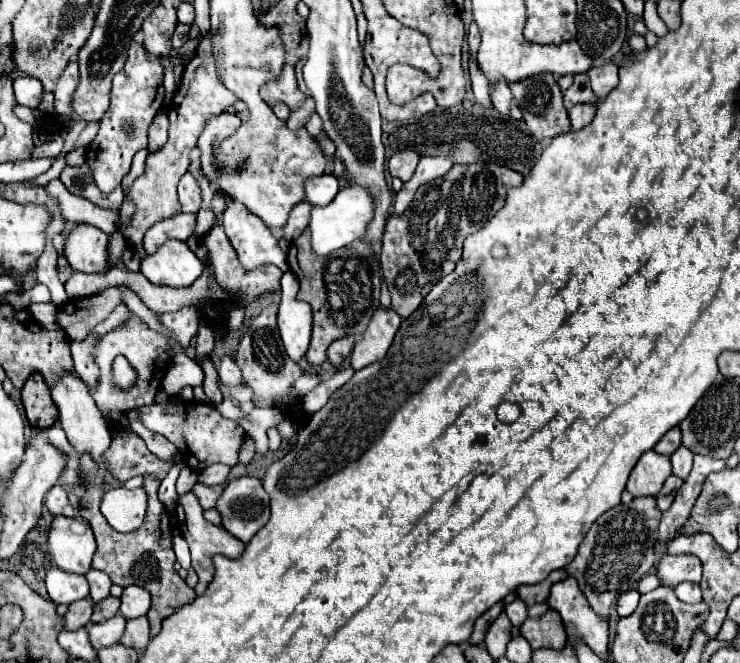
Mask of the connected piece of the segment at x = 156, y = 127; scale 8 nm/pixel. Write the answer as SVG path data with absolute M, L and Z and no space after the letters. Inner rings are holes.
M160 110L160 114L156 114L152 126L150 126L150 132L148 132L148 150L150 152L156 152L164 146L164 142L168 140L168 116L164 110Z

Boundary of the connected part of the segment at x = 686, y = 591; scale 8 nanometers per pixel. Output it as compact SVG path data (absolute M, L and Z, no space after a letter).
M682 582L674 588L676 596L682 600L682 602L688 602L688 604L696 604L702 600L702 592L700 592L700 586L698 584L692 584L692 582Z

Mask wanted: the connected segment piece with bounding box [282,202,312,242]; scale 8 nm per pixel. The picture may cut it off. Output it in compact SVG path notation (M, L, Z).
M300 202L298 206L294 206L292 212L290 212L290 218L288 218L288 224L282 230L284 232L282 238L286 238L288 242L296 240L302 234L302 230L308 226L308 214L310 214L310 210L312 210L310 202Z

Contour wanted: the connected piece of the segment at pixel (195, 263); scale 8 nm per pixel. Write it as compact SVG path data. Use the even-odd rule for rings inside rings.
M168 240L158 248L156 254L142 260L140 272L156 286L186 288L190 286L204 270L204 264L196 254L180 240Z

